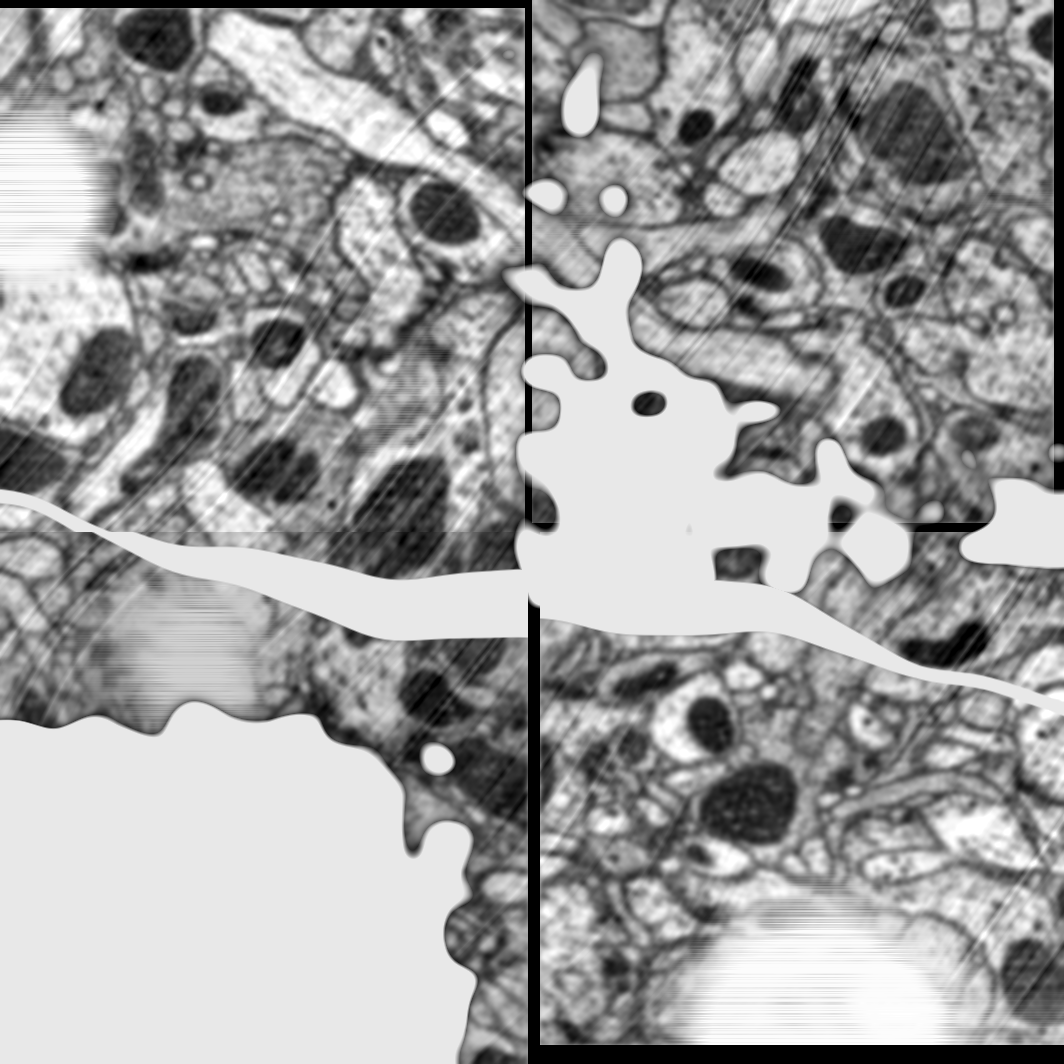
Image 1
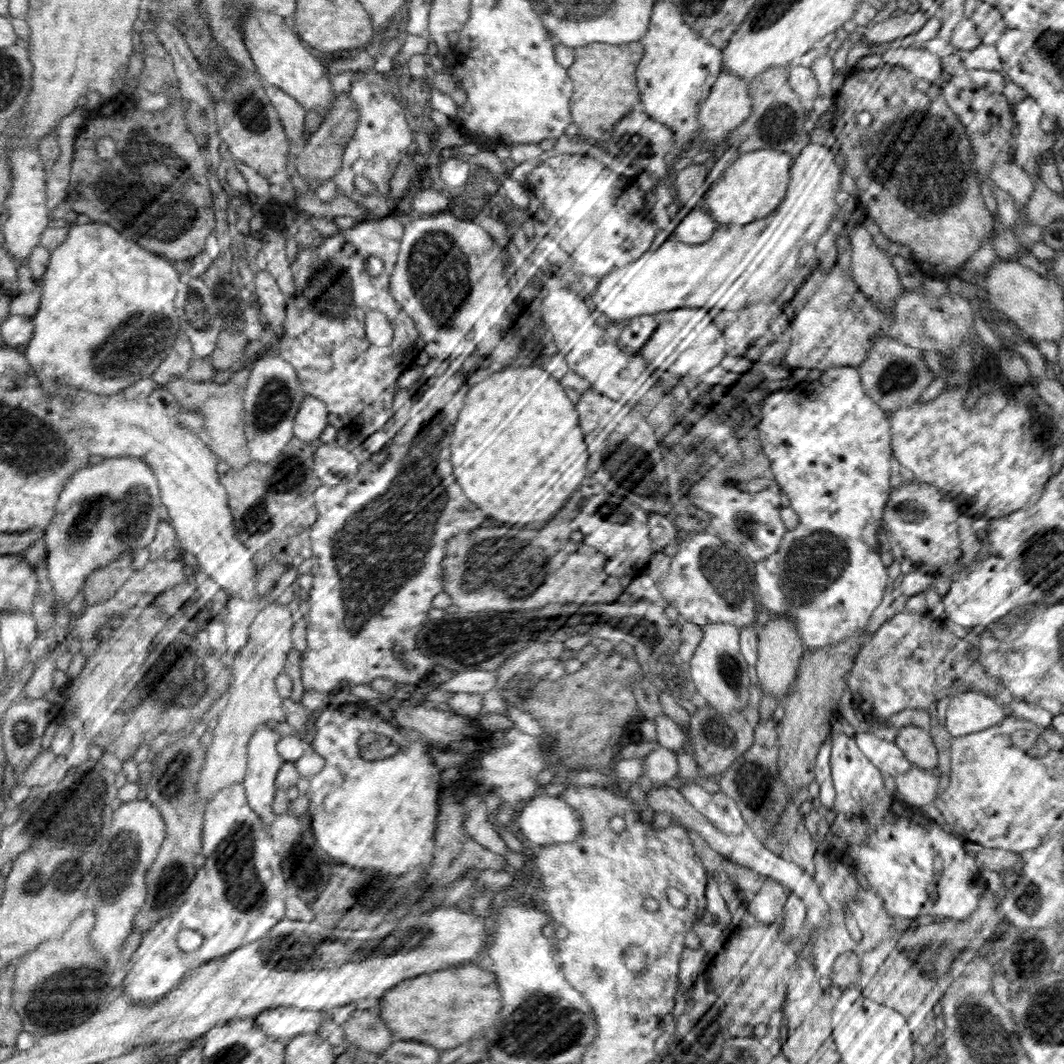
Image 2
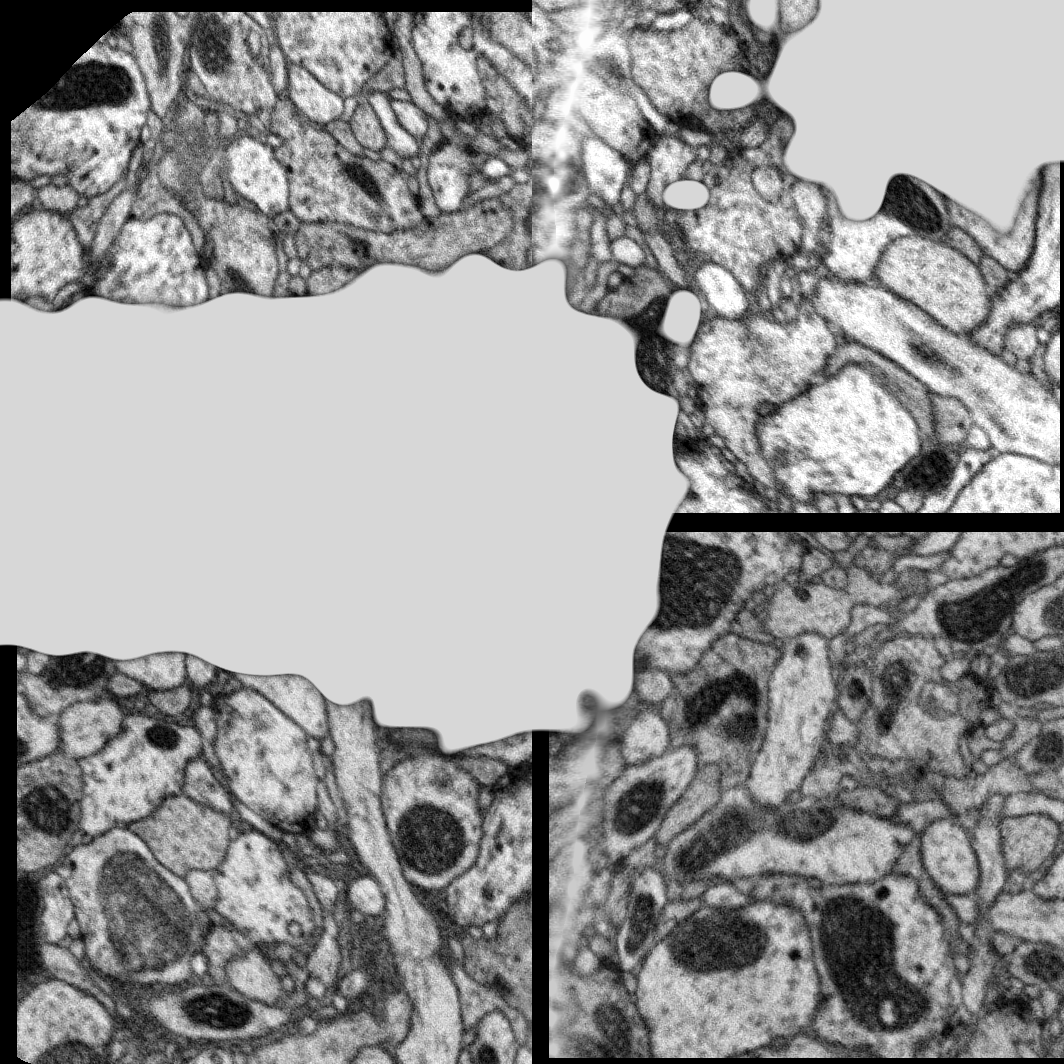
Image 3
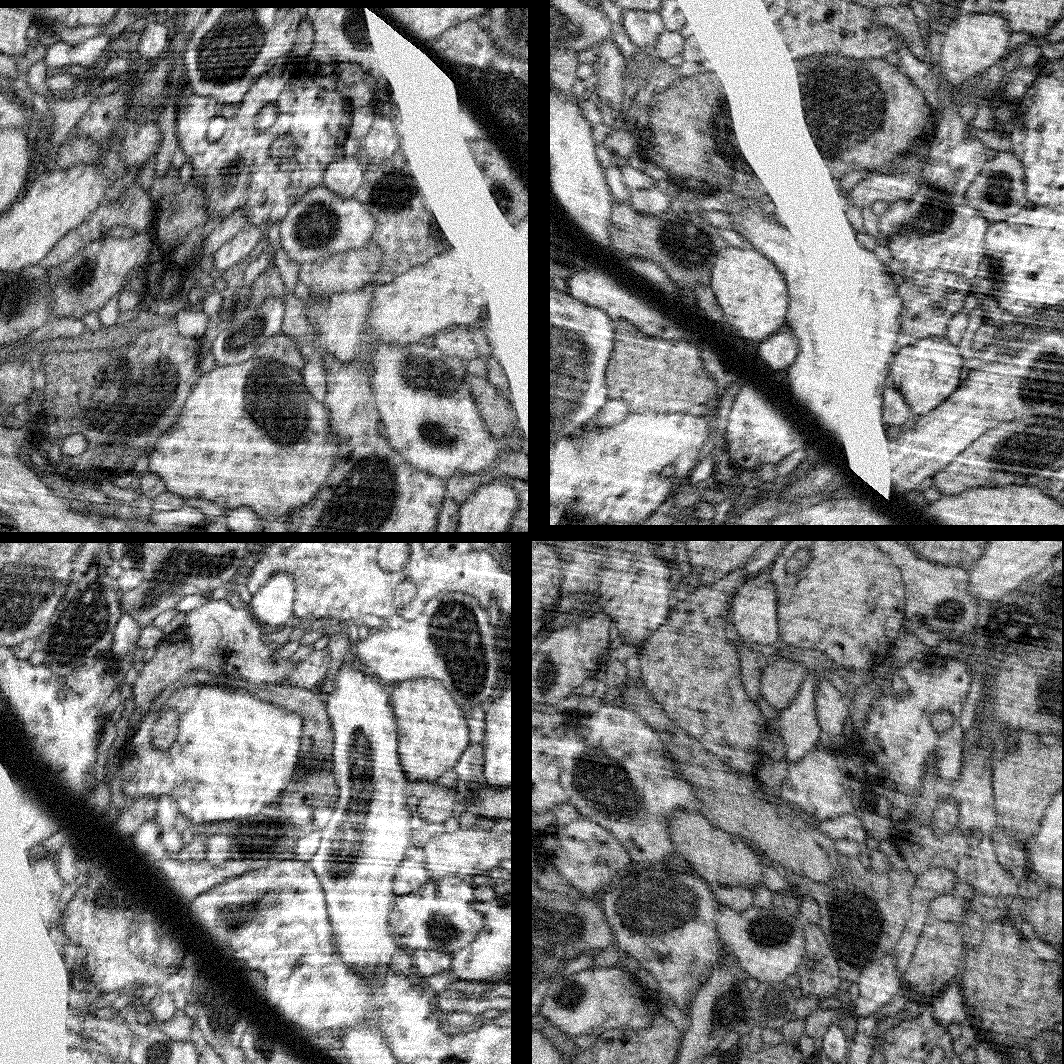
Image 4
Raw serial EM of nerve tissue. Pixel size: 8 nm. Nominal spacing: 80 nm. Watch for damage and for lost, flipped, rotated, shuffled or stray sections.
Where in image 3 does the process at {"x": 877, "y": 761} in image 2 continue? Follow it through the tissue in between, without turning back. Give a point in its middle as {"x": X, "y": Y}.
{"x": 401, "y": 141}

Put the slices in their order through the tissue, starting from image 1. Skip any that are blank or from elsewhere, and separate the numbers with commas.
1, 3, 4, 2

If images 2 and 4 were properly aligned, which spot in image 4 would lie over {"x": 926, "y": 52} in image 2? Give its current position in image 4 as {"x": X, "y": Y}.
{"x": 650, "y": 67}

